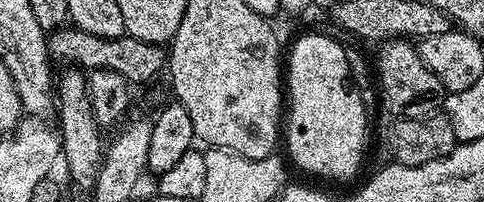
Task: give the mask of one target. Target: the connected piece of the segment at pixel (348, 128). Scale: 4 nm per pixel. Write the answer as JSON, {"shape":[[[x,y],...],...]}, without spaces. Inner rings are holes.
{"shape":[[[327,35],[301,36],[292,45],[291,56],[285,59],[285,91],[289,96],[289,110],[285,115],[285,143],[287,139],[287,151],[292,161],[301,170],[320,175],[323,179],[353,178],[363,163],[369,115],[363,108],[360,92],[352,82],[346,60],[346,46]]]}

